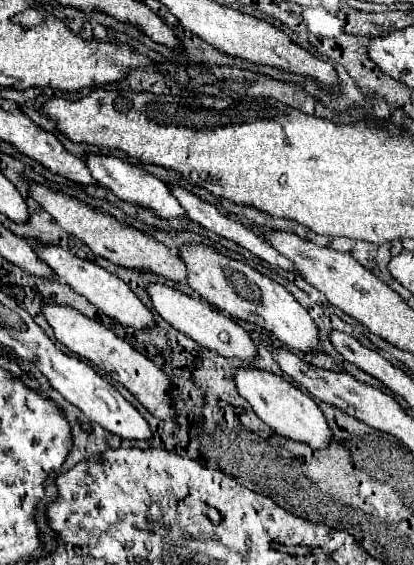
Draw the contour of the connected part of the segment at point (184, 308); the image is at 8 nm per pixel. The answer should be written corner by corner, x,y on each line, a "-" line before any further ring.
154,283
148,287
148,295
154,303
154,311
166,319
174,329
182,331
184,335
188,335
190,339
194,339
198,345
222,355
222,357
236,357
240,361
252,363
258,357
258,347
254,343
254,339
230,317
226,317
224,313
216,311
210,305
204,305
200,299
194,299
190,295
184,295
172,287

